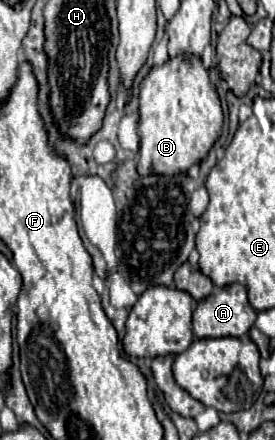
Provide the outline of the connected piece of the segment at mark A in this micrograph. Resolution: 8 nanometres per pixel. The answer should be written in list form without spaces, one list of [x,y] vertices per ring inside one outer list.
[[[240,283],[214,291],[210,297],[206,297],[206,301],[200,301],[192,313],[192,329],[194,329],[194,337],[198,339],[204,339],[204,337],[244,339],[248,337],[248,331],[254,325],[254,321],[256,321],[256,311],[250,307],[246,299],[246,289]]]

